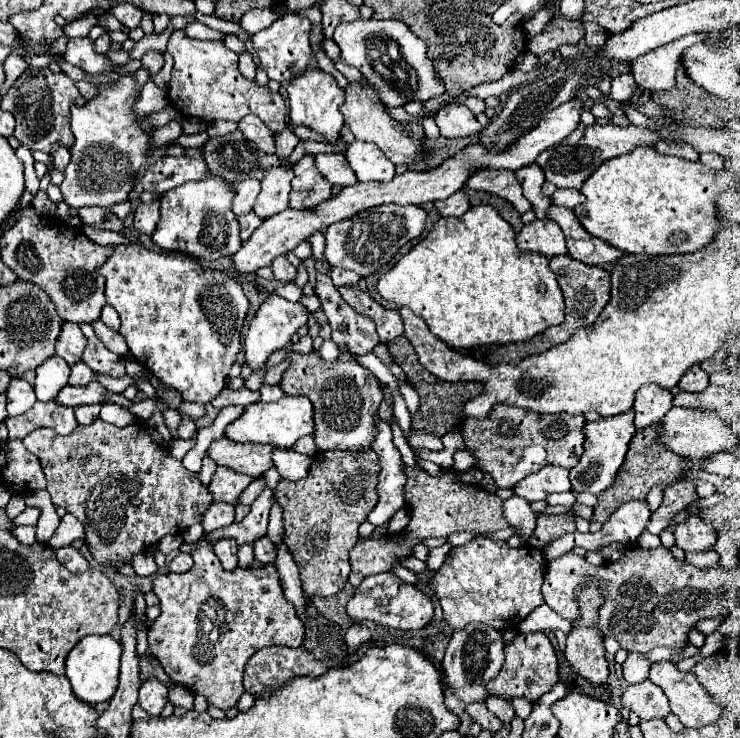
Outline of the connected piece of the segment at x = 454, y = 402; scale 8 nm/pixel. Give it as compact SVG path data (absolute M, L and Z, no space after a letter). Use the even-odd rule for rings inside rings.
M398 337L398 339L390 341L388 343L388 351L394 355L396 363L404 369L408 383L420 395L420 409L412 415L412 429L416 429L416 431L444 435L450 427L458 427L460 421L464 421L464 413L462 413L462 419L460 419L462 405L484 391L484 387L480 383L476 383L476 381L472 381L472 383L448 383L448 381L442 381L442 379L434 377L430 371L426 371L418 363L418 357L416 357L416 351L414 351L412 343L406 341L404 337Z

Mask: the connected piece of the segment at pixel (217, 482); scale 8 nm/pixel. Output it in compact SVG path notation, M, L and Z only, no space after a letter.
M218 467L214 477L212 477L212 483L208 487L208 491L212 493L212 499L214 501L224 501L224 503L232 503L236 505L236 499L238 495L252 483L252 477L248 475L242 475L242 473L236 473L232 469L224 469L224 467Z

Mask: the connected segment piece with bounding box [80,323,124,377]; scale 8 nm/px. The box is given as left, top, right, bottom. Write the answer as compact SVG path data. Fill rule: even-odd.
M88 323L80 325L82 333L88 339L88 345L84 349L82 361L96 373L96 375L108 375L108 377L122 377L124 375L124 359L116 353L108 351L102 341L92 333L92 327Z

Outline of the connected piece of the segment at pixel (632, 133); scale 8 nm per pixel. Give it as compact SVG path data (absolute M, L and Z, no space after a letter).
M580 123L564 141L548 147L536 159L536 165L544 171L546 181L554 183L556 187L574 187L580 185L590 177L590 173L600 167L604 161L630 153L636 145L652 145L658 139L668 139L666 131L650 131L646 127L614 127L614 125L584 125Z

